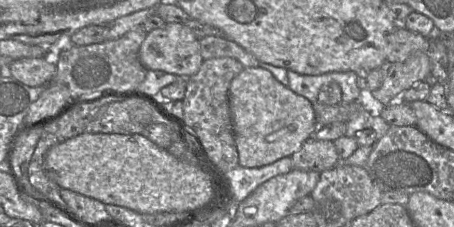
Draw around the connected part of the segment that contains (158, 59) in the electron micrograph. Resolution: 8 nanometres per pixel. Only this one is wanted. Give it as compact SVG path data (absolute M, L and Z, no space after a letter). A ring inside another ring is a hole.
M165 23L162 28L148 32L140 46L138 55L141 64L147 70L160 70L177 75L181 79L196 74L203 63L199 40L183 23Z

